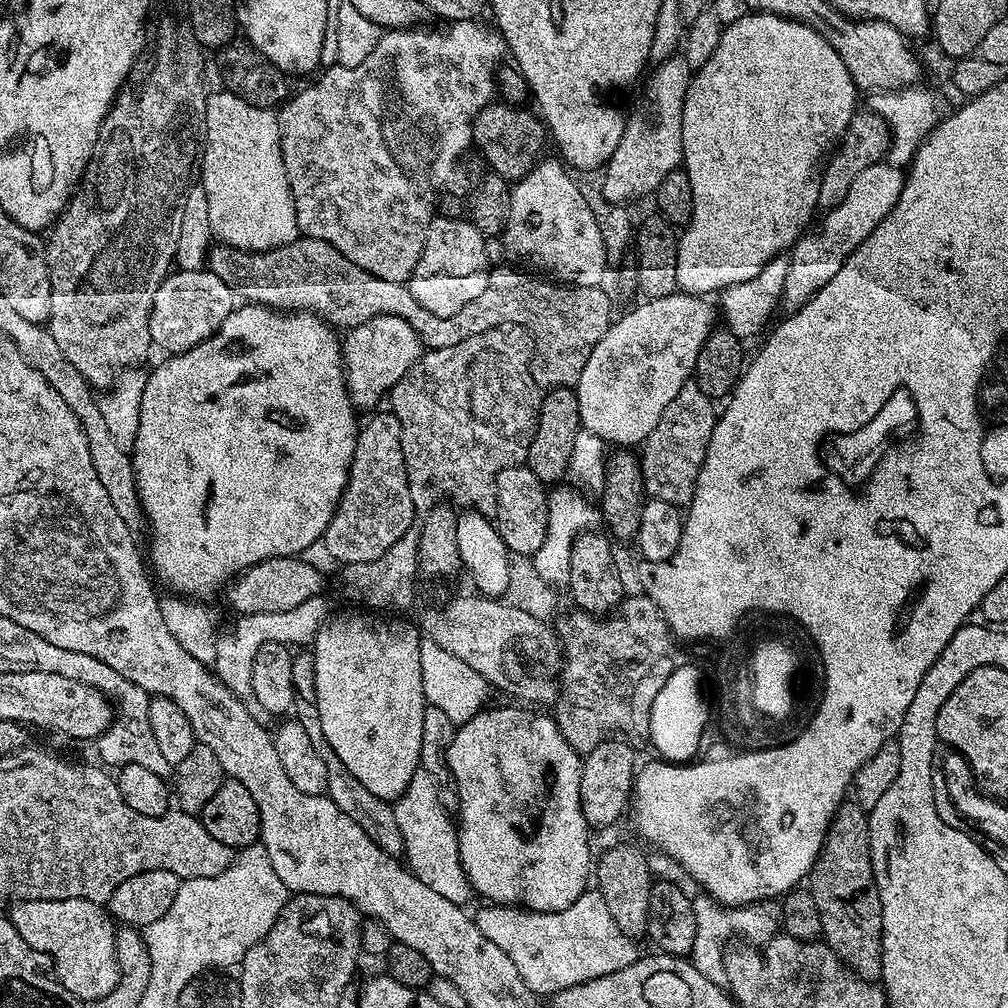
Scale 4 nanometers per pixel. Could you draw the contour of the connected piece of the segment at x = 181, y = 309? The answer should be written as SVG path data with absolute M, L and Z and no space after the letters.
M195 268L170 276L155 297L155 303L150 316L152 343L164 353L176 355L219 332L222 322L226 322L229 314L238 307L238 296L222 282L222 278L218 278L218 274Z

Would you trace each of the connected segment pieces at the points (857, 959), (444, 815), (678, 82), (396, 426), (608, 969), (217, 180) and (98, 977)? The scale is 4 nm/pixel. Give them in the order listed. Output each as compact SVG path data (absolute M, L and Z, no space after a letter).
M844 802L836 809L822 850L806 877L806 887L812 893L814 906L818 906L818 918L822 918L823 943L827 944L830 950L834 950L834 954L838 954L838 958L854 975L861 976L863 980L879 981L882 970L882 902L878 898L878 886L870 854L868 812L859 804Z
M419 768L410 778L410 786L400 795L394 804L394 818L398 822L398 830L402 830L404 843L403 857L407 867L430 890L435 890L442 898L455 904L465 905L472 898L473 890L466 878L466 870L462 870L462 858L458 850L458 828L450 817L449 809L438 802L436 780L425 768Z
M683 58L664 60L651 69L652 77L648 80L648 108L641 112L629 115L624 121L624 133L622 142L618 142L618 150L614 150L612 157L608 159L603 169L604 175L604 196L612 206L620 206L624 200L636 200L639 196L652 194L657 186L665 178L666 174L679 169L684 159L684 147L682 146L682 106L684 95L690 86L694 69L687 64Z
M377 411L368 421L363 421L360 433L354 446L352 465L348 467L348 485L344 487L342 498L326 526L322 539L337 565L347 566L358 562L374 562L390 550L407 532L413 531L412 519L418 516L414 502L410 498L410 486L406 466L402 458L402 442L400 441L400 423L391 411Z
M586 890L578 898L578 902L574 902L574 906L566 906L566 910L561 912L531 912L530 909L519 906L484 907L488 908L474 916L482 934L486 934L486 938L494 942L494 946L499 946L509 956L510 962L514 962L514 966L518 966L518 974L522 974L529 990L534 994L561 992L563 988L614 974L614 970L622 970L638 959L637 941L618 930L618 925L611 918L606 902L602 900L602 894L598 890Z
M219 91L208 96L202 141L202 187L215 239L246 252L286 246L301 230L280 149L280 117L271 108L259 108L230 91Z
M82 898L22 900L11 905L14 930L36 952L43 952L60 985L79 1000L95 1002L118 986L120 967L116 957L116 929L107 907Z

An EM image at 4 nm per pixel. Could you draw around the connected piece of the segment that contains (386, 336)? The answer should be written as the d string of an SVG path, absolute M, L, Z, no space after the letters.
M379 316L362 322L362 326L347 329L342 336L342 351L348 397L353 408L363 410L375 409L375 404L391 393L392 387L420 361L422 345L408 322L393 316Z

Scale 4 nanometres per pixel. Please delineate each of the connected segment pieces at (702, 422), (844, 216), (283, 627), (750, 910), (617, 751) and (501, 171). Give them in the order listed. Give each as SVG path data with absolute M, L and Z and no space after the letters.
M694 382L686 383L666 410L658 418L658 426L650 430L644 439L639 453L640 473L644 479L644 492L651 499L670 502L677 506L687 506L694 498L698 474L710 446L710 434L714 434L718 408L715 408L713 397L702 394Z
M887 162L866 166L866 170L862 170L862 174L858 174L858 178L854 178L854 182L850 182L850 190L846 190L846 198L842 198L842 202L838 202L838 206L827 209L823 213L824 221L821 222L820 229L817 232L809 231L792 245L788 256L786 286L780 295L780 304L782 308L785 308L783 310L785 313L791 314L797 311L808 301L809 296L816 295L819 288L826 286L826 282L830 282L830 278L834 278L834 274L838 274L842 262L846 262L846 258L850 254L854 254L854 250L858 250L858 246L862 246L862 242L866 242L866 238L870 238L870 234L878 226L878 222L882 222L882 218L886 218L886 214L890 214L890 210L894 210L904 189L905 179L905 173L899 167Z
M318 595L314 598L306 598L306 602L302 602L302 606L294 606L294 610L240 616L237 619L237 624L225 636L223 633L219 637L214 671L224 685L239 698L242 706L251 709L254 704L251 687L246 686L246 674L251 673L254 654L258 654L260 647L270 637L281 642L293 642L292 640L311 642L315 640L316 631L323 626L329 615L328 604L324 599L323 595Z
M700 894L692 901L693 910L696 912L697 933L694 937L694 946L690 955L691 962L699 972L706 974L706 978L713 980L715 984L723 985L724 979L724 954L727 936L741 936L741 941L751 942L760 946L772 939L778 932L778 920L775 915L767 912L763 903L745 906L743 908L725 908L717 904L711 896Z
M616 738L602 741L590 754L583 757L580 766L580 805L589 829L608 828L629 807L634 794L634 781L638 771L637 749Z
M504 102L488 104L474 118L472 123L472 142L475 151L484 155L491 171L496 172L506 182L521 180L541 159L540 151L546 144L546 129L539 115L519 112L519 107Z

